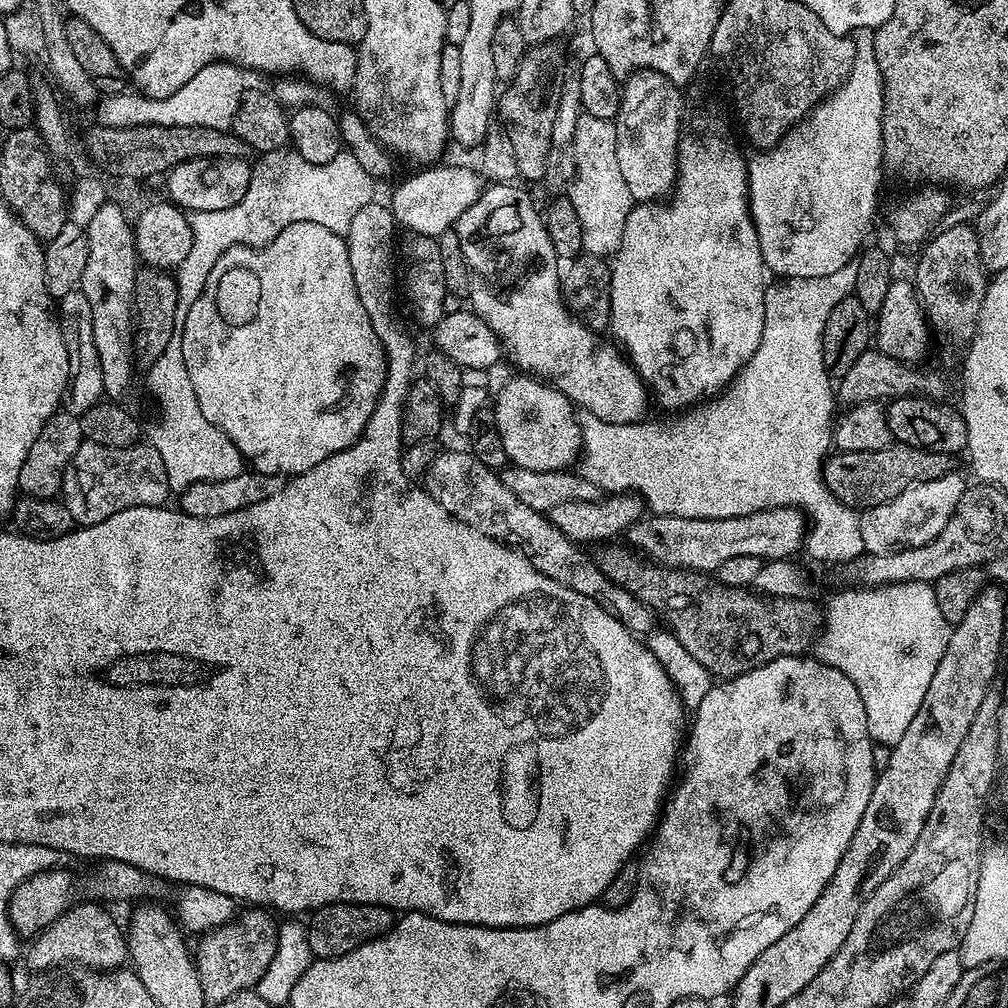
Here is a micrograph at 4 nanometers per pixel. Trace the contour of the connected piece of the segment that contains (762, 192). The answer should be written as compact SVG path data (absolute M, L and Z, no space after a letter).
M863 28L851 33L850 38L856 47L852 72L844 79L843 84L828 97L820 101L806 119L791 128L773 148L757 151L756 157L748 160L748 210L752 213L752 221L758 234L758 242L762 250L764 267L773 277L797 280L798 278L822 278L822 274L834 274L834 270L842 270L842 266L853 263L861 251L864 239L868 236L868 227L876 216L876 195L880 192L880 171L885 171L884 143L882 142L882 114L884 113L884 79L878 70L878 58L874 54L875 31Z

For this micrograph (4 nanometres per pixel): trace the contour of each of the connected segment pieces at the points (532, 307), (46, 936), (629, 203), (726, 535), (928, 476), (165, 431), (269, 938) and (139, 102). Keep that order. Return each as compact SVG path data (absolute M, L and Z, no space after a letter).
M489 183L470 210L456 219L454 231L458 234L458 242L462 242L462 254L472 277L471 311L480 316L490 330L494 330L506 353L507 363L513 369L551 384L577 409L594 414L594 418L602 418L602 422L635 424L643 421L644 411L650 405L648 385L611 339L599 340L596 337L599 335L565 304L562 268L559 268L561 265L554 246L550 246L541 209L536 209L530 193L516 187L515 183Z
M75 903L67 911L33 939L33 944L26 948L28 964L36 974L44 974L61 966L79 966L98 972L111 972L125 967L128 960L128 942L123 927L116 925L116 920L107 912L105 905Z
M584 112L574 126L572 139L572 159L574 175L570 185L570 199L582 222L582 246L589 256L615 257L622 246L622 230L626 230L626 218L634 206L626 178L618 166L618 146L616 145L616 125L606 118L594 118L594 114Z
M778 507L754 514L726 519L690 519L676 515L650 514L641 517L626 530L627 543L661 567L715 573L727 559L758 557L760 560L784 560L803 547L807 521L798 508Z
M895 442L882 450L869 452L837 451L824 461L824 481L841 502L849 508L863 510L873 508L914 486L918 482L930 482L953 471L953 457L941 452L927 452L914 446Z
M172 340L156 363L147 369L148 388L156 399L156 408L160 411L160 421L152 428L150 447L162 454L166 466L168 487L173 493L185 492L198 482L222 482L226 478L238 478L246 470L244 455L226 438L226 434L214 422L206 419L198 407L198 394L190 386L186 374L186 362L182 362L182 342Z
M252 906L244 911L228 924L203 933L199 937L200 945L197 948L195 945L194 959L202 982L205 1005L219 1006L234 994L255 989L270 962L274 962L278 924L272 921L273 913L260 906Z
M217 62L202 66L182 90L170 94L165 100L152 100L137 92L123 92L105 95L96 106L97 123L106 128L133 128L143 124L210 126L231 129L234 114L249 87L249 73L237 64Z

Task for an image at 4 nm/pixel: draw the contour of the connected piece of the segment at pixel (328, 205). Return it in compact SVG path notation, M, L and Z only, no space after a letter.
M294 150L280 155L265 152L262 160L268 164L276 160L276 164L255 165L242 202L226 210L206 210L189 215L194 246L190 246L186 262L182 262L174 272L178 286L177 321L183 322L186 318L190 306L194 306L198 294L202 294L206 278L210 270L214 270L214 262L218 262L226 250L263 248L274 242L274 238L278 238L286 226L294 226L294 222L318 222L318 226L326 226L326 230L334 230L334 234L347 237L350 222L357 216L358 210L373 203L374 179L362 170L361 164L347 150L341 150L325 164L306 162L306 158Z

